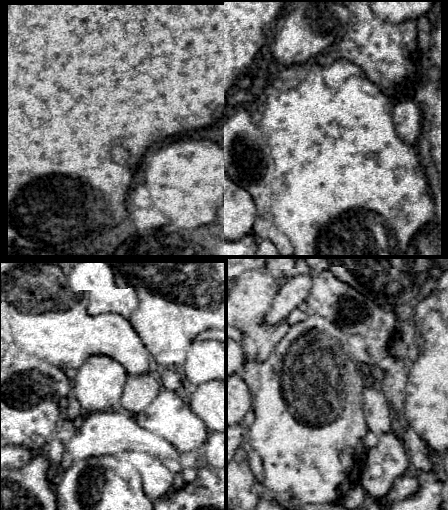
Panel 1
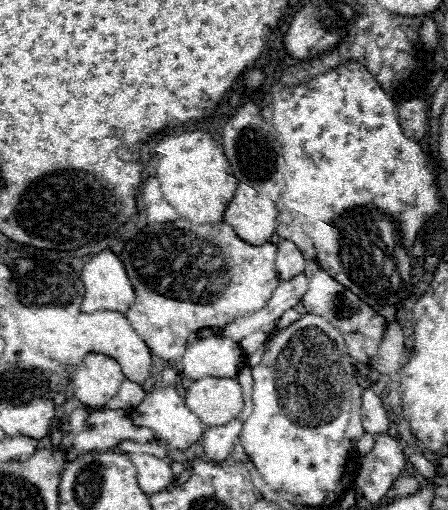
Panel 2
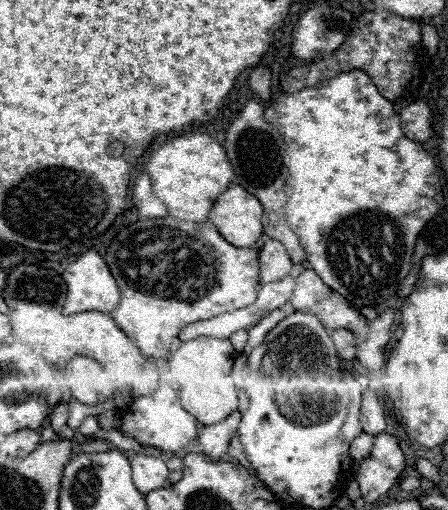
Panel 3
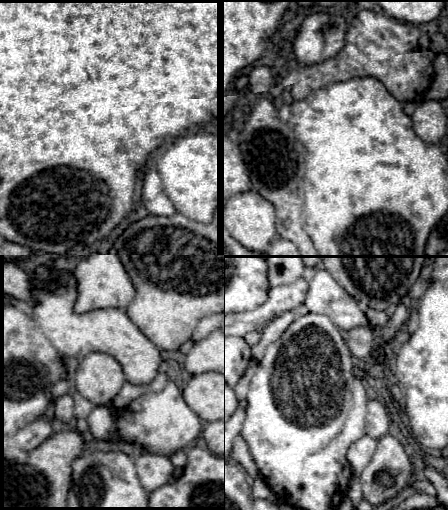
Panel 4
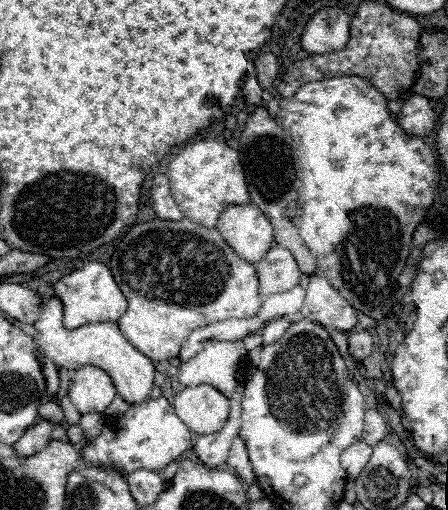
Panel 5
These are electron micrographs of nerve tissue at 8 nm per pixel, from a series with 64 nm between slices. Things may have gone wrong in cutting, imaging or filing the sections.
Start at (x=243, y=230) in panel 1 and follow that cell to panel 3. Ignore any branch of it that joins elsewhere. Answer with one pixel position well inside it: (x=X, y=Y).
(x=237, y=215)

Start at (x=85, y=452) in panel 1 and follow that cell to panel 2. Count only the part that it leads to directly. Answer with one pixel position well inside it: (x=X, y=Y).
(x=105, y=428)

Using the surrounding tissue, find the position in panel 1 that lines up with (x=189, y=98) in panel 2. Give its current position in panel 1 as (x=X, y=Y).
(x=196, y=105)

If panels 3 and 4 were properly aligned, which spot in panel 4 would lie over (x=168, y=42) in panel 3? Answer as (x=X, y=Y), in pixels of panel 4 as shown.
(x=158, y=46)

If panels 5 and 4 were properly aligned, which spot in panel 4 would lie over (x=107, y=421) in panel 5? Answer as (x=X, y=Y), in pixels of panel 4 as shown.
(x=114, y=409)

